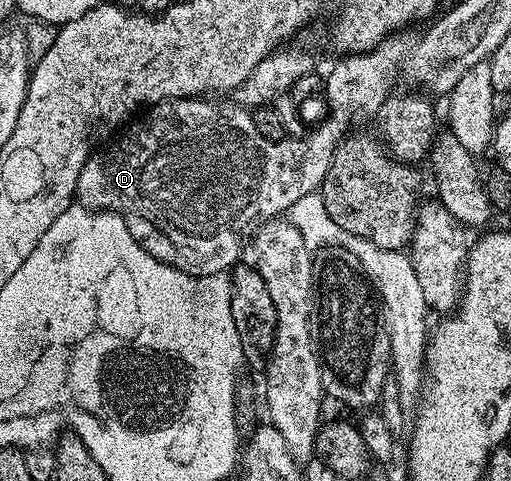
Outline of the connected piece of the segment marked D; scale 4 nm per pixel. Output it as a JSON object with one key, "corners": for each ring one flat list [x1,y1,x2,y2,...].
{"corners":[[391,36,383,40,383,42,377,42,372,49,365,50,362,54,347,54,339,57,337,59,339,62,327,72,326,78,324,74,324,90,326,86,326,98,330,101,330,115,328,115,310,135,307,133,302,137,287,136,275,142,272,140,264,140,264,136,260,136,256,124,252,124,250,110,245,106,239,106,238,103,233,100,214,102,218,100,207,100,205,97,195,96,193,98,171,98,168,102,155,102,145,113,135,117,133,121,109,143,111,146,108,147,107,150,98,148,91,154,78,177,78,189,76,191,77,205,82,206,86,210,101,210,103,212,119,214,124,220,124,224,128,224,128,232,132,232,134,239,136,239,149,254,156,256,156,260,168,264,172,270,179,270,185,274,190,274,193,278,207,278,213,274,226,274,231,268,239,265,241,258,238,257,241,256,242,249,244,249,249,242,251,245,252,239,257,235,258,231,262,229,263,224,285,215,287,211,289,211,290,206,296,204,296,200,300,200,300,196,313,194,321,187,324,176,332,164,332,156,336,152,339,142,347,137,348,131,351,129,351,127,349,128,350,117,352,117,353,114,359,114,362,118,373,119,380,112,380,104,384,104,384,100,390,97,392,91,395,89,394,80,396,78,397,80,399,79,400,71,403,69,403,62,406,60,407,51,408,42,406,44,402,36]]}

